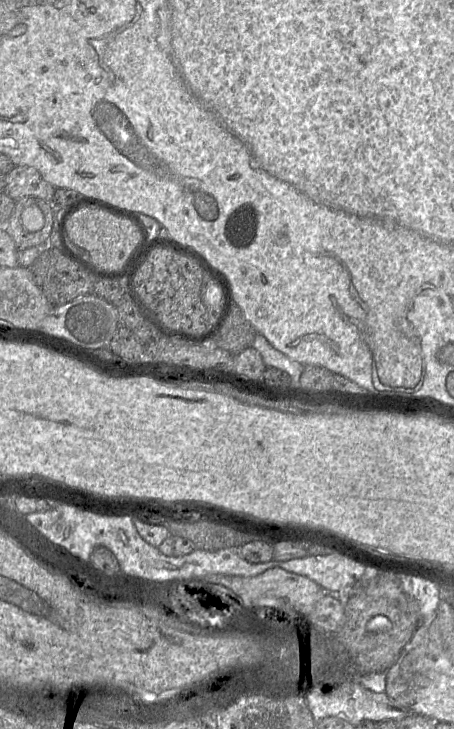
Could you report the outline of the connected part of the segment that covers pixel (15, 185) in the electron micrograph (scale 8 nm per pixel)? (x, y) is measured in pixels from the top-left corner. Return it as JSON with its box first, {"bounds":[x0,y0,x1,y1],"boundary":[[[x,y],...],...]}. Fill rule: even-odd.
{"bounds":[4,166,55,202],"boundary":[[[15,166],[6,174],[4,193],[15,201],[23,197],[38,197],[53,202],[55,189],[36,168],[31,166]]]}

